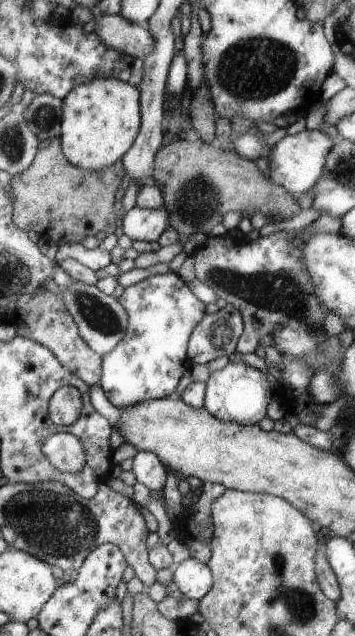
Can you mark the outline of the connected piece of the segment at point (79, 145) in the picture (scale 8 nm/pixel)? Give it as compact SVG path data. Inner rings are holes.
M97 78L81 84L61 99L61 149L74 166L97 171L113 165L137 140L141 128L140 90L117 78Z

